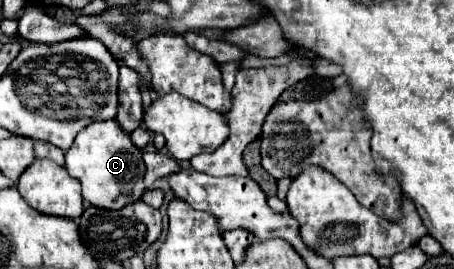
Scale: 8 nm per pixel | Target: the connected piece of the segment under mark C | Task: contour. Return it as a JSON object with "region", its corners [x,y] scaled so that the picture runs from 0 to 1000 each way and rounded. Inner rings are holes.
{"region":[[[222,446],[183,476],[165,513],[165,535],[143,565],[143,625],[178,677],[187,751],[214,773],[271,773],[275,758],[306,743],[319,706],[319,602],[311,558],[289,535],[284,498],[258,461],[258,446]]]}

